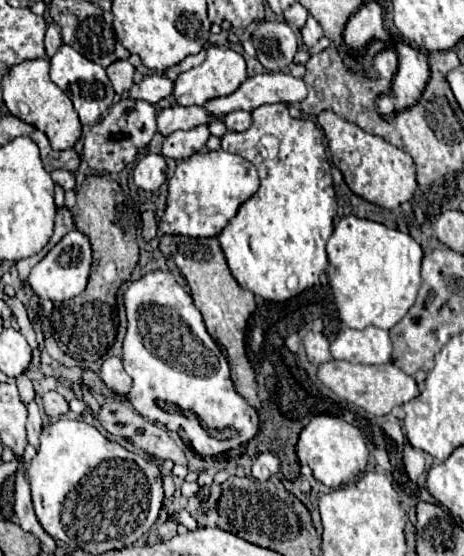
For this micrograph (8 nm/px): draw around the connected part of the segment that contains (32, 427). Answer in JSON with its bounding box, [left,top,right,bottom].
[27,400,41,448]

